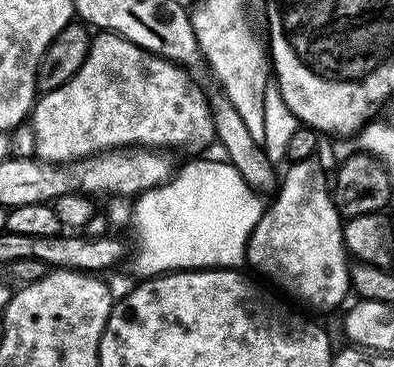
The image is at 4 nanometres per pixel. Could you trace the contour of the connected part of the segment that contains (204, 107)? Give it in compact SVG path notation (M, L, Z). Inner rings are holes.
M99 32L92 37L89 56L85 64L61 88L42 95L36 101L30 115L31 126L37 132L36 155L44 162L66 164L78 158L88 158L105 150L117 150L128 146L148 148L172 148L192 146L203 150L216 141L215 125L207 94L191 78L184 67L150 54L145 48L125 40L119 34Z

